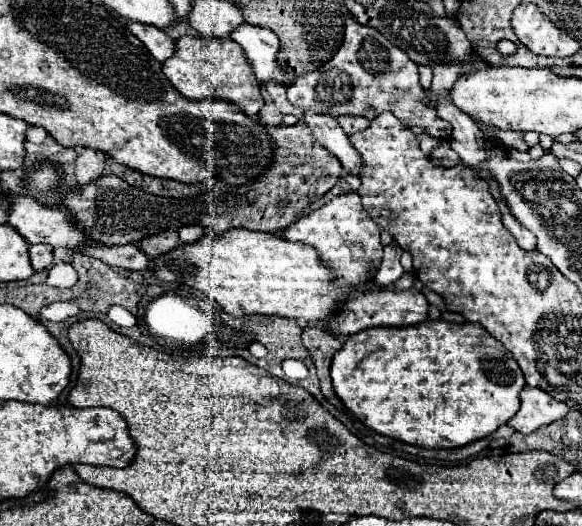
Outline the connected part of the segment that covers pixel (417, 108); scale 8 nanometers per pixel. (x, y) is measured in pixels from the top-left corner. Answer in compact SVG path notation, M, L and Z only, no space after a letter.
M347 19L343 31L343 47L335 53L331 63L319 71L311 71L295 79L287 89L287 99L291 105L303 111L315 111L331 115L333 119L341 115L363 115L375 119L377 115L389 111L407 127L423 127L431 137L449 139L453 129L447 121L439 119L435 107L427 103L427 91L419 81L417 65L407 59L405 51L399 51L389 39L379 31Z

